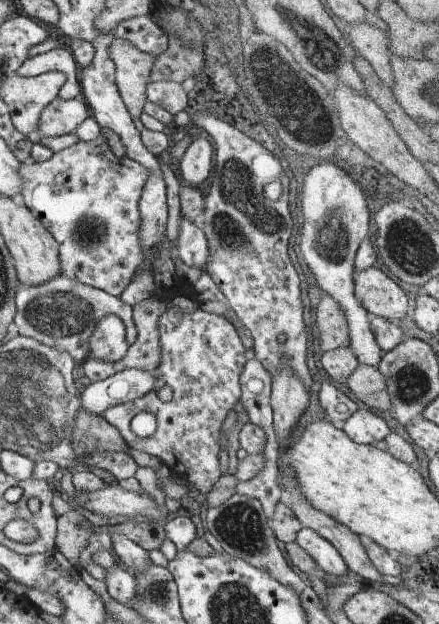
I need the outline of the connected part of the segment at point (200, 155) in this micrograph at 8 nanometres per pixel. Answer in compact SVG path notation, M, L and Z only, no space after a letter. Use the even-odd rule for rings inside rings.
M205 138L194 140L179 162L179 173L192 187L201 187L213 169L213 146Z

